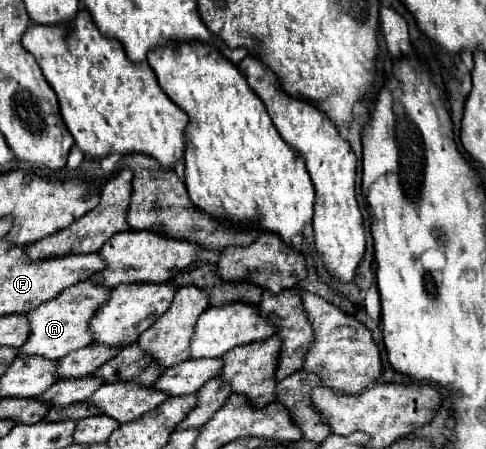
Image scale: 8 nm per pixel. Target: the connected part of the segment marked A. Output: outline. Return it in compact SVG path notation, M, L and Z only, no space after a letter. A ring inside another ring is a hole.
M79 281L77 285L61 291L55 299L43 303L41 307L33 309L27 313L29 321L29 337L27 341L17 349L17 355L29 357L29 355L39 355L47 357L51 361L59 361L71 351L77 351L81 347L91 345L93 337L89 333L89 319L93 313L99 309L109 299L109 289L101 287L95 281Z

